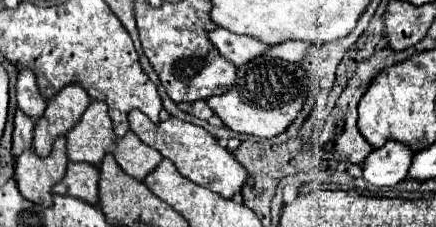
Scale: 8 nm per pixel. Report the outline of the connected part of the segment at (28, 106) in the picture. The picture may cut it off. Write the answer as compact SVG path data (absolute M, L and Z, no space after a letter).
M29 69L19 71L19 77L17 77L17 105L31 119L41 119L41 115L45 113L47 103L39 95L37 85L35 85L35 75Z

